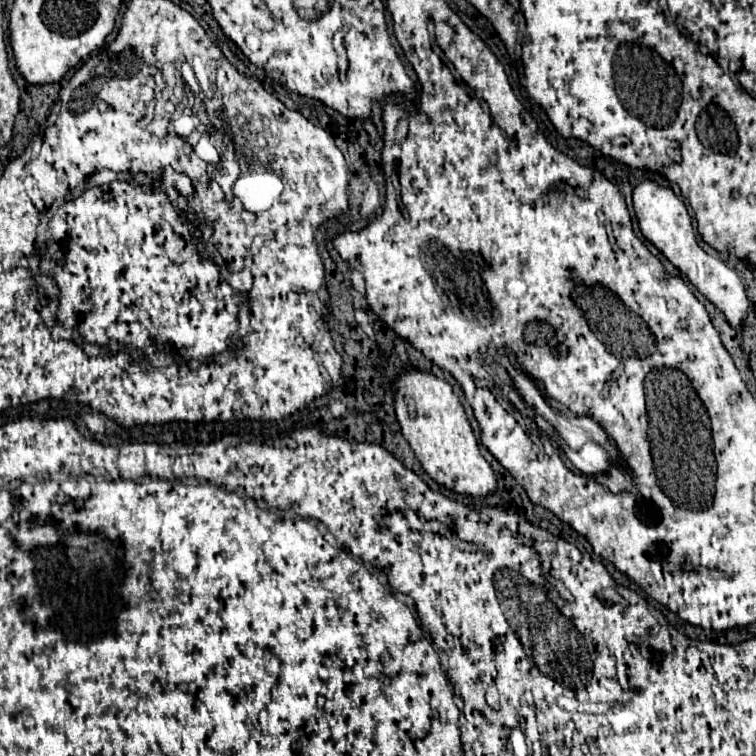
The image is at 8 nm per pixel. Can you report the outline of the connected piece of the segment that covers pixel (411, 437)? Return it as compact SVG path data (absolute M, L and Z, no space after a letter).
M418 368L402 370L398 374L398 382L400 382L398 394L400 396L406 394L414 400L414 412L408 412L404 400L396 400L394 402L396 416L398 416L404 438L412 446L426 474L430 474L432 480L436 480L438 484L458 494L486 496L494 492L496 490L494 472L478 450L478 442L472 434L466 412L458 396L454 394L452 386L446 380L436 378L434 374L422 372Z

